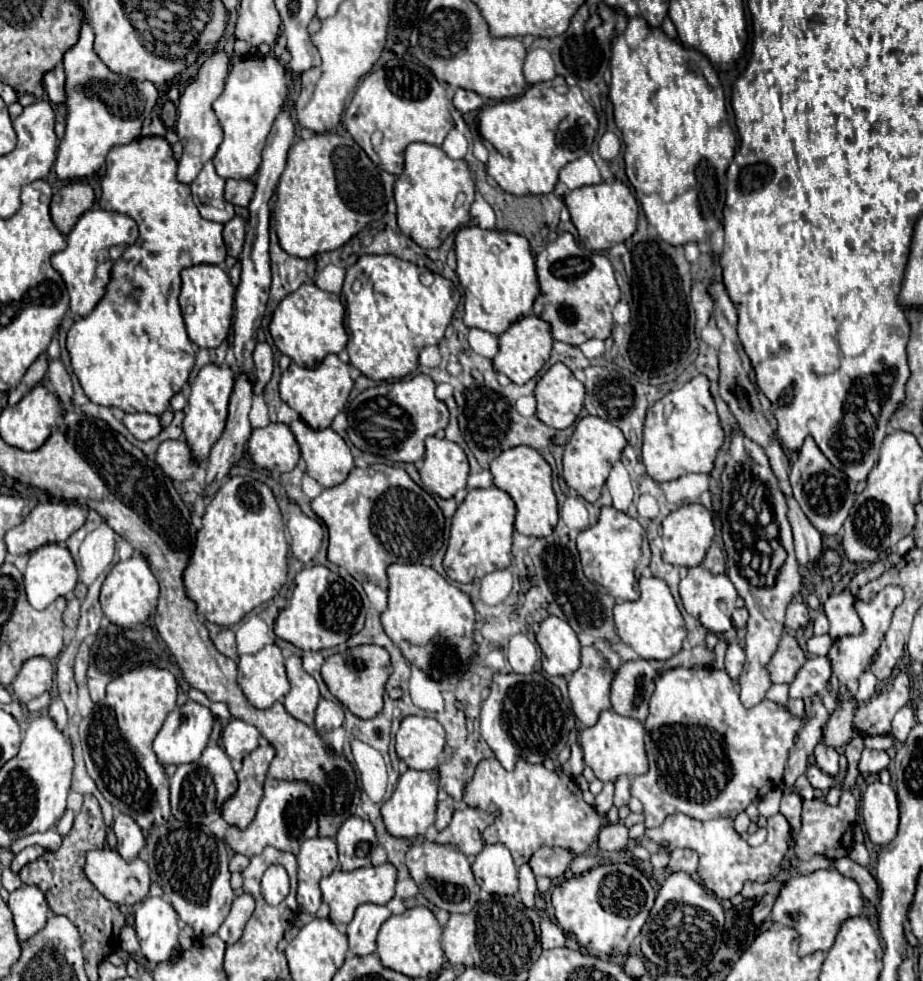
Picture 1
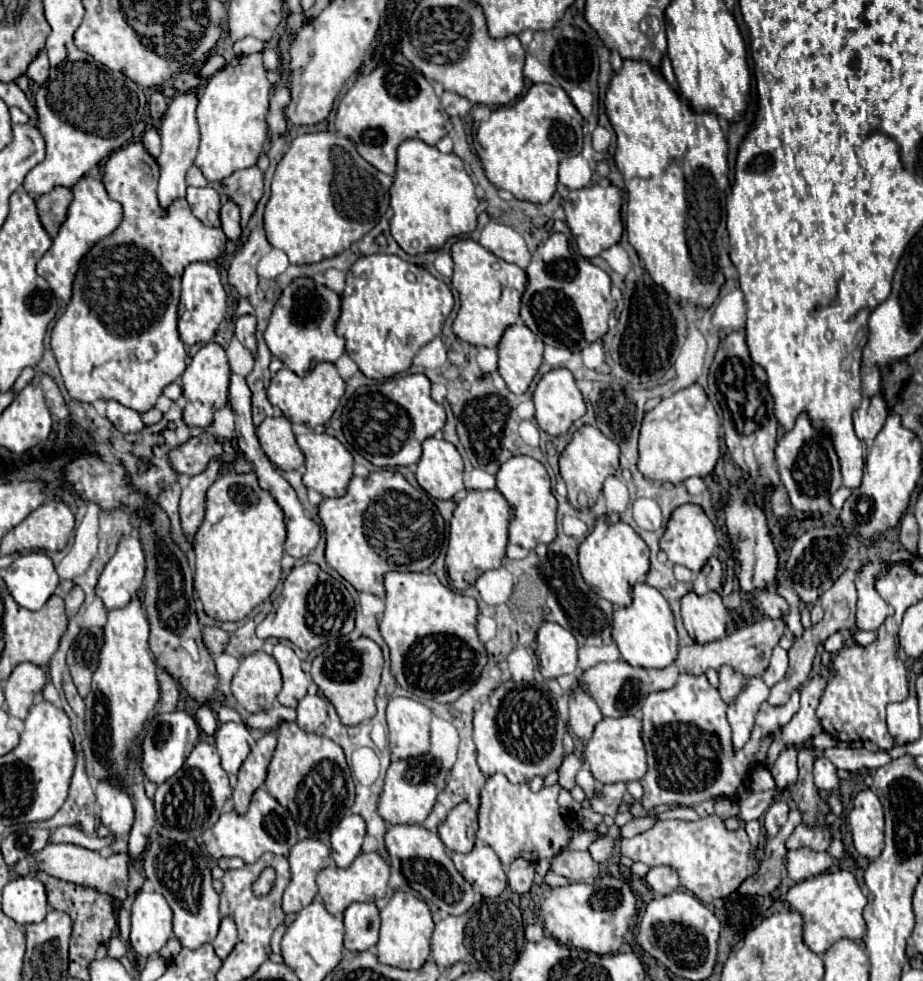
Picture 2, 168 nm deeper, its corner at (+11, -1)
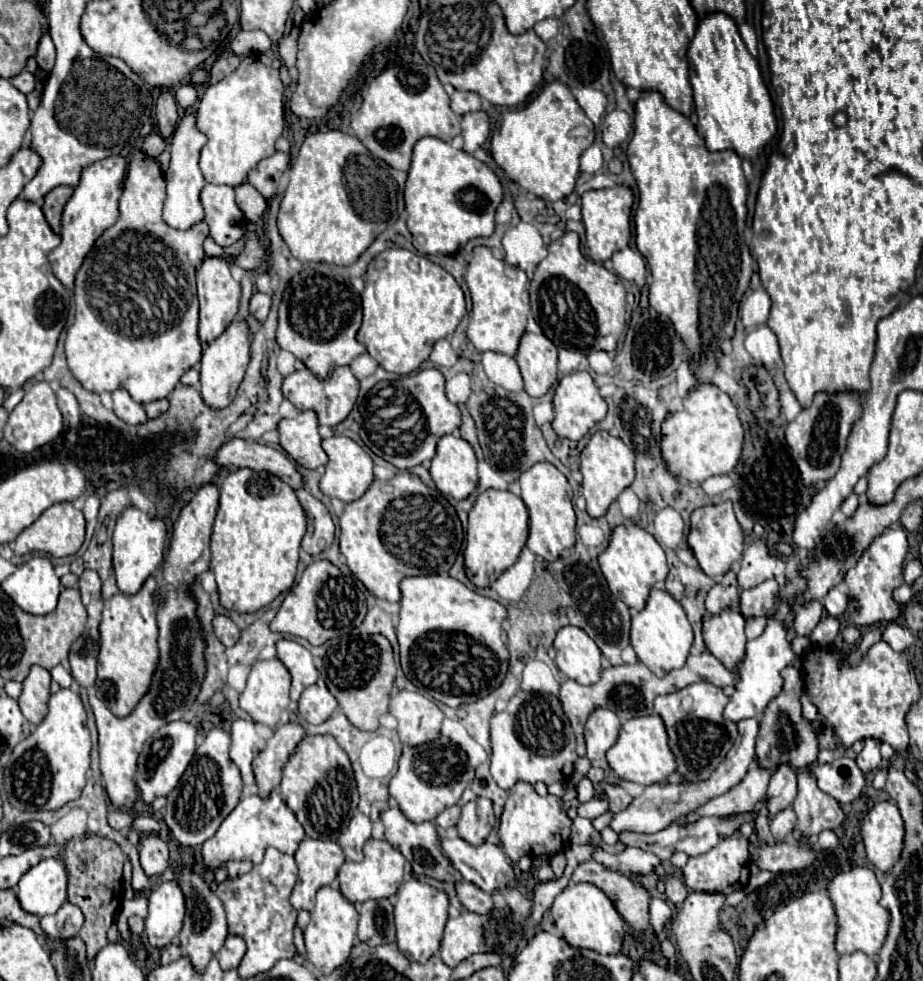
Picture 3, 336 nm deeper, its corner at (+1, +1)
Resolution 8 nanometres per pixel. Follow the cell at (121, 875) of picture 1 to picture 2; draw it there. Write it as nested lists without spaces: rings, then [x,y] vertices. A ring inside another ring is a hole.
[[[47,843],[45,849],[21,859],[15,865],[15,869],[17,869],[19,875],[27,875],[27,873],[33,873],[33,871],[41,869],[41,871],[57,877],[57,879],[97,889],[99,893],[111,895],[113,899],[119,899],[119,901],[127,899],[127,883],[129,883],[129,855],[127,853],[101,855],[97,851],[91,851],[91,849],[85,849],[85,847],[79,847],[79,845]]]

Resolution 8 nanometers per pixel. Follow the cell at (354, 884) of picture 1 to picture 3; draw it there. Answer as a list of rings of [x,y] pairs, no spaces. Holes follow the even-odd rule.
[[[369,839],[365,843],[365,859],[355,863],[355,861],[345,861],[343,867],[339,869],[339,883],[341,883],[341,893],[351,901],[351,903],[363,903],[367,899],[383,899],[391,897],[397,893],[399,885],[403,883],[405,875],[405,859],[399,849],[391,847],[387,841],[379,839]]]

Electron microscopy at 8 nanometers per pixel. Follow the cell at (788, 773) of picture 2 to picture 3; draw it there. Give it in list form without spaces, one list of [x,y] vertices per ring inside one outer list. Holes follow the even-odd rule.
[[[781,765],[777,773],[773,773],[765,801],[761,803],[765,803],[769,815],[777,815],[779,811],[791,807],[795,795],[797,795],[797,773],[789,765]]]

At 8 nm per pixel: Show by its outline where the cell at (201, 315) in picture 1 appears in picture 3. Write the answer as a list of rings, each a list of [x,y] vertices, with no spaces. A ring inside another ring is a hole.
[[[207,257],[203,261],[203,265],[197,269],[197,297],[199,297],[199,305],[201,305],[199,339],[203,343],[211,343],[213,339],[217,339],[227,329],[227,325],[233,321],[233,317],[239,311],[241,287],[239,287],[239,281],[233,279],[227,259]]]

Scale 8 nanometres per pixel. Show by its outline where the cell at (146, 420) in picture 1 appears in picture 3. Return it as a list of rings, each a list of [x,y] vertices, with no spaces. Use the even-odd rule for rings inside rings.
[[[125,389],[113,391],[111,397],[113,397],[113,411],[115,411],[117,417],[121,417],[123,421],[127,421],[131,425],[137,425],[137,423],[145,423],[147,421],[147,415],[145,415],[143,405],[135,403]]]

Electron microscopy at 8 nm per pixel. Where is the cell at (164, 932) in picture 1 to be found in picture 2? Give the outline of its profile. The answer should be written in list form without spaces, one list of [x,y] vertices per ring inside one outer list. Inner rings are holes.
[[[139,891],[131,905],[131,947],[137,955],[159,955],[171,933],[171,907],[165,897]]]

